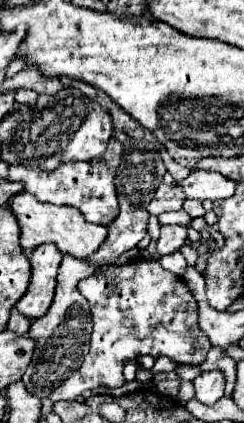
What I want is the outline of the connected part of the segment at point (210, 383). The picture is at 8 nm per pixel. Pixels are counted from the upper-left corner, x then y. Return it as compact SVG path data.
M206 371L194 379L196 399L204 405L216 405L224 397L224 375L222 371Z

